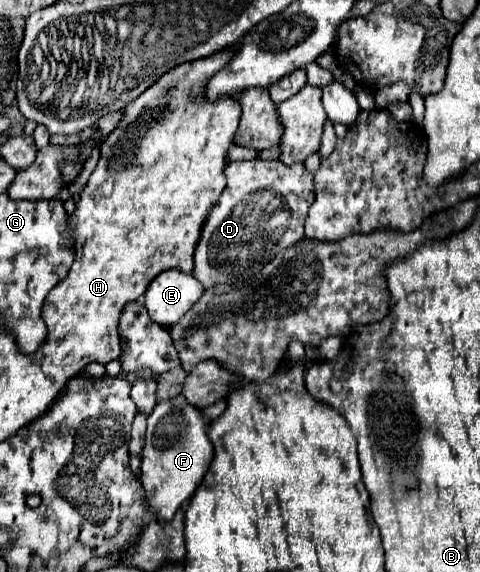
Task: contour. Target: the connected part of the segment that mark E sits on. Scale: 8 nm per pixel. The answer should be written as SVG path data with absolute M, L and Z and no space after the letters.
M172 268L152 280L144 294L144 306L156 324L170 326L192 308L202 292L204 286L192 274Z

